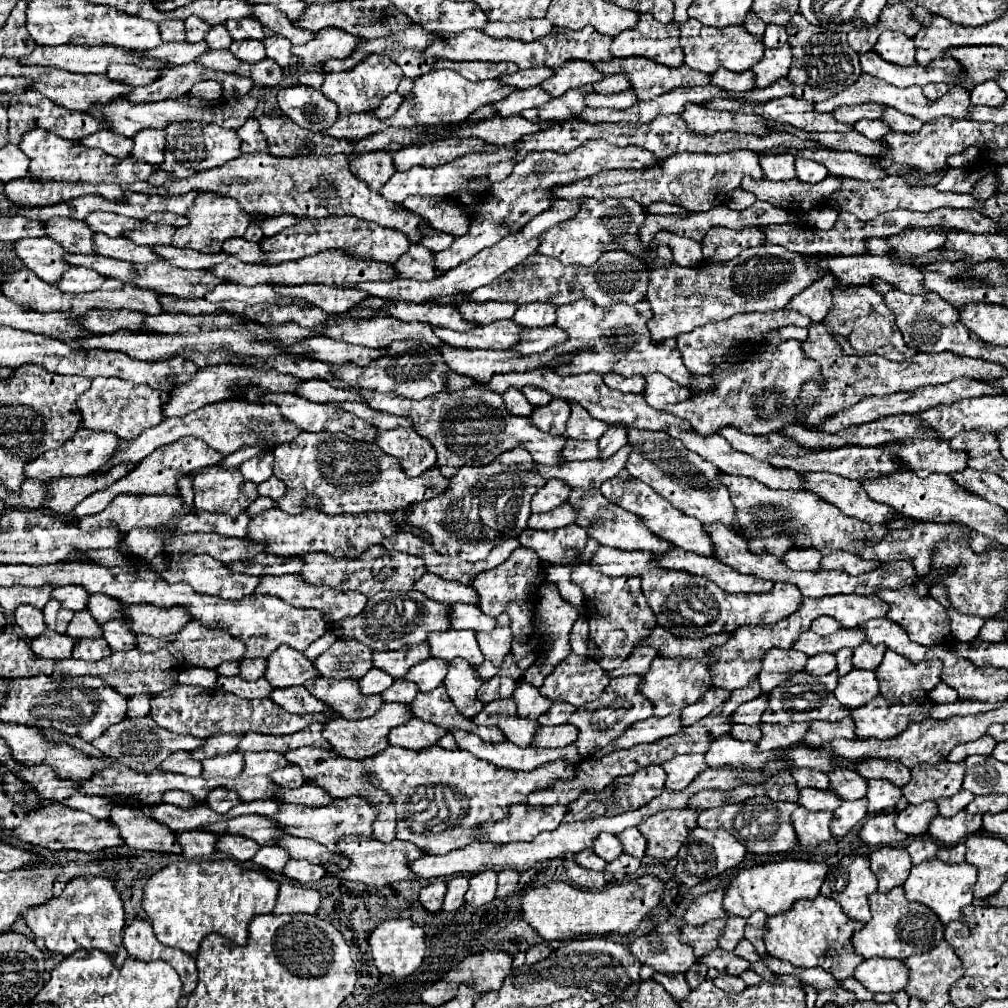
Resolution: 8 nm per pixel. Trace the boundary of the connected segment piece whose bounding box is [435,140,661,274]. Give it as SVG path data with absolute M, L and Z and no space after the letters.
M605 140L587 142L581 146L581 150L575 150L573 154L553 154L553 152L541 152L541 154L529 154L529 158L517 162L513 172L497 184L491 184L487 194L483 196L483 206L473 214L471 218L471 230L469 234L455 238L455 242L435 254L435 268L439 274L445 274L447 270L459 266L461 262L469 260L473 254L481 252L487 246L493 246L501 238L521 230L531 218L545 212L553 198L549 198L549 186L557 184L569 184L581 178L595 176L599 172L607 170L645 170L659 166L661 160L655 158L655 154L649 154L649 150L641 150L637 146L613 146Z

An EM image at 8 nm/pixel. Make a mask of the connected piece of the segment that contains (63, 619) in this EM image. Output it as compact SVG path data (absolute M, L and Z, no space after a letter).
M49 600L49 604L45 604L45 608L43 608L43 620L45 620L47 628L57 634L65 634L71 618L73 618L73 612L61 608L59 602Z

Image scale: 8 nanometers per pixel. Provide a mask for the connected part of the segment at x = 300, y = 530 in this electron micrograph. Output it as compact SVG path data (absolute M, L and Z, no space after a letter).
M277 506L249 518L247 540L265 544L267 554L275 556L301 556L307 552L325 552L333 558L357 558L373 544L381 544L381 538L393 534L393 520L387 512L365 512L365 514L341 514L329 518L327 514L317 514L307 510L305 514L285 514Z

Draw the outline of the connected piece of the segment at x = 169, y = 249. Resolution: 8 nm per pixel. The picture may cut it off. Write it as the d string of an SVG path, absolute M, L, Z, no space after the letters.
M151 246L151 250L167 260L171 266L175 268L183 268L183 270L205 270L209 266L215 266L217 262L221 262L221 258L227 258L229 254L201 254L201 252L193 252L193 250L181 250L175 246Z

